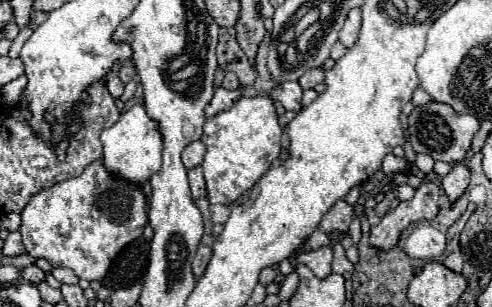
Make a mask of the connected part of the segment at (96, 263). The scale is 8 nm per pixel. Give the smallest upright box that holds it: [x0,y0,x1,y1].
[21,160,147,280]

